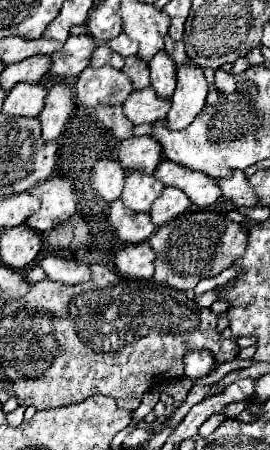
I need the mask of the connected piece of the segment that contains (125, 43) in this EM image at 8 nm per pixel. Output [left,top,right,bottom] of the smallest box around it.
[106,34,138,58]

